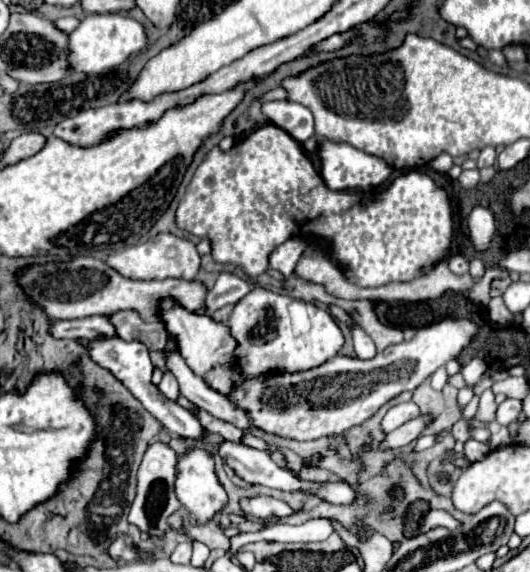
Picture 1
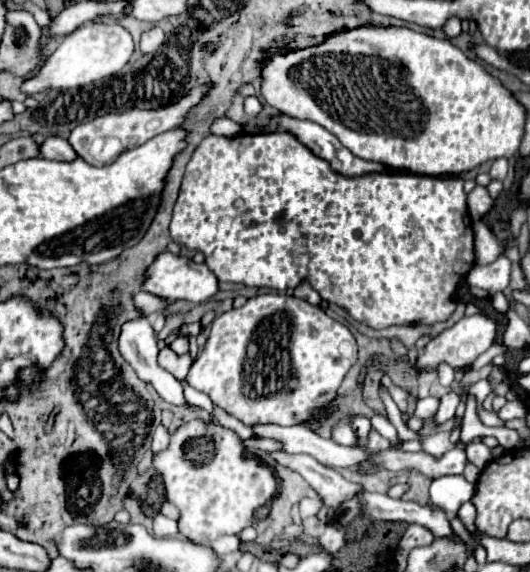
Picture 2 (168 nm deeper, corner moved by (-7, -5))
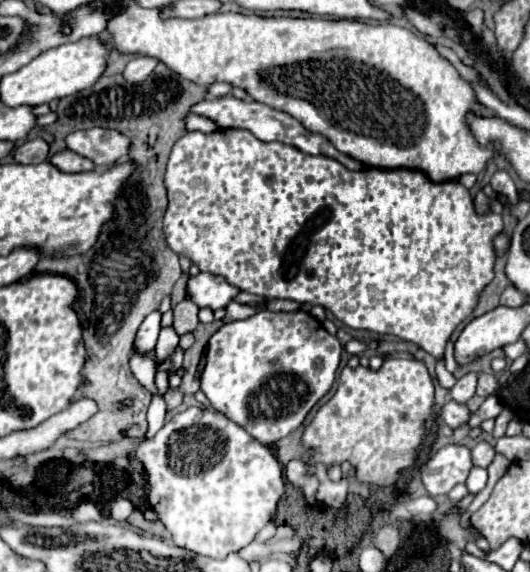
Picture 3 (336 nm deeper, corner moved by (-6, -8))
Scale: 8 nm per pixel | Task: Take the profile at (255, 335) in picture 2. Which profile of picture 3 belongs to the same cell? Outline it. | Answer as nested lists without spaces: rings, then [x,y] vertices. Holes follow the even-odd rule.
[[[260,310],[246,320],[232,320],[222,324],[210,336],[206,346],[206,366],[200,374],[200,390],[206,394],[214,410],[226,414],[258,442],[272,446],[280,438],[300,428],[308,412],[328,394],[328,390],[336,382],[340,356],[342,344],[338,336],[330,334],[308,312]]]

